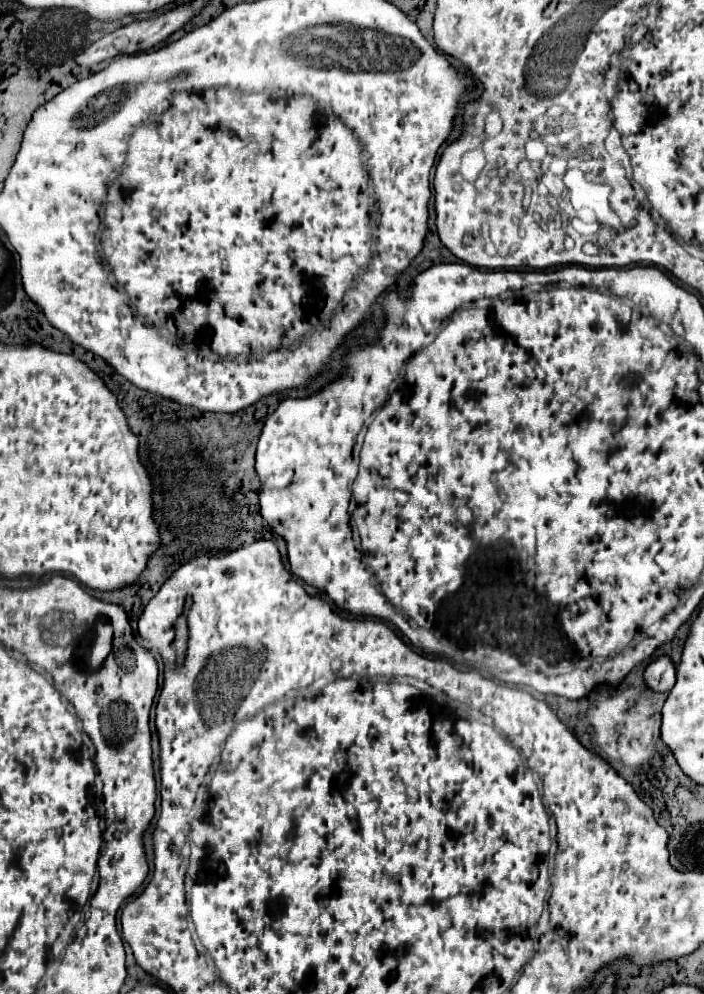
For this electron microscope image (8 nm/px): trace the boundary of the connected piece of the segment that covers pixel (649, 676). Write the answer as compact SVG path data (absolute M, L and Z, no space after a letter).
M660 657L660 659L652 661L644 671L644 683L650 691L658 691L658 693L670 691L674 681L676 681L674 665L668 657Z

